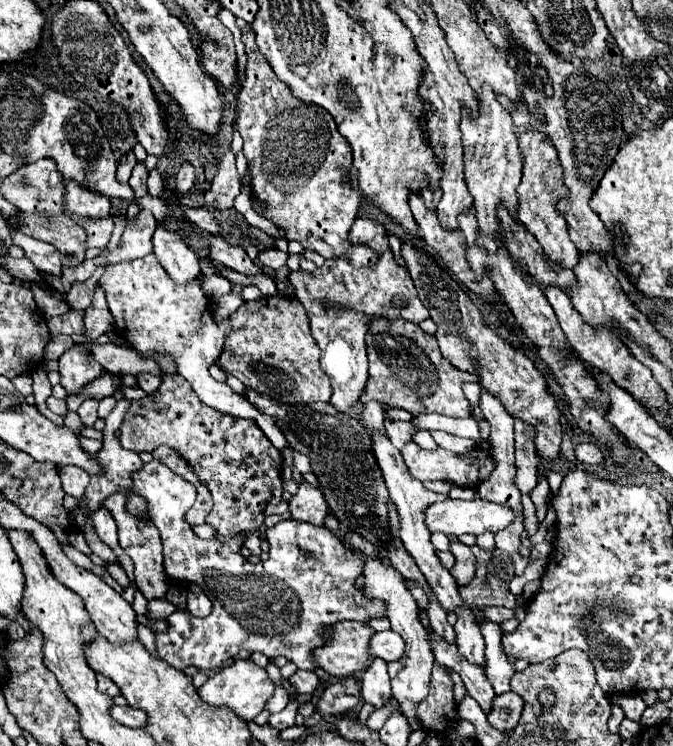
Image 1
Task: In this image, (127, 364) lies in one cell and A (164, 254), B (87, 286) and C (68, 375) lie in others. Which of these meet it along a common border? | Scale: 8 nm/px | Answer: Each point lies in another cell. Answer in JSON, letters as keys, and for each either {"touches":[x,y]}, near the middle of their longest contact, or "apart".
{"A":"apart","B":"apart","C":{"touches":[92,357]}}

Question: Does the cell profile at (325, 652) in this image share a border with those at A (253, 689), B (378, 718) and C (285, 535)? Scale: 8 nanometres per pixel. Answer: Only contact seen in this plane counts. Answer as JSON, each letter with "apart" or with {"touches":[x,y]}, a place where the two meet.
{"A":"apart","B":"apart","C":{"touches":[350,620]}}

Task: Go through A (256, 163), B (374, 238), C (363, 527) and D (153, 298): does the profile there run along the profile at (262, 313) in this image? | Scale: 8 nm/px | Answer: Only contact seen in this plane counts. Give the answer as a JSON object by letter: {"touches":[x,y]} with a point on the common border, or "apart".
{"A":"apart","B":{"touches":[317,346]},"C":{"touches":[283,402]},"D":{"touches":[224,339]}}

